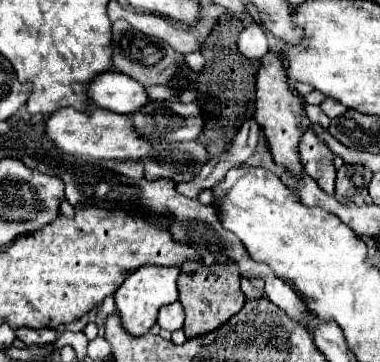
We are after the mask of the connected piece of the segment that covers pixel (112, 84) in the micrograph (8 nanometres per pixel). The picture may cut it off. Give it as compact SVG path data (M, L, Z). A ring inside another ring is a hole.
M106 71L96 75L88 85L88 99L102 109L128 115L132 109L140 109L148 101L148 95L132 77L120 71Z

